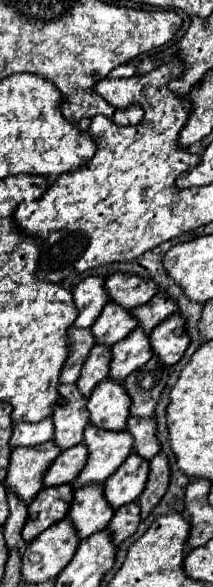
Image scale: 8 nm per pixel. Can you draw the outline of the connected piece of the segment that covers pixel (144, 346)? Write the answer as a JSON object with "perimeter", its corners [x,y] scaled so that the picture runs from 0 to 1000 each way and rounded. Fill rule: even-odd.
{"perimeter":[[[662,557],[615,564],[577,581],[521,591],[521,632],[512,646],[577,649],[606,635],[671,625],[718,608],[700,574]]]}

